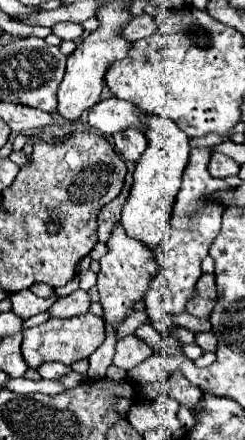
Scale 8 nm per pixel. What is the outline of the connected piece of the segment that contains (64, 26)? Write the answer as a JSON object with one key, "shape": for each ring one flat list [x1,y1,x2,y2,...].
{"shape":[[57,23,57,25,53,27,53,33,55,33,57,37,61,37,61,39,75,41,75,39,79,39,79,37,81,37,83,27,81,27,81,25,77,25,77,23]]}

